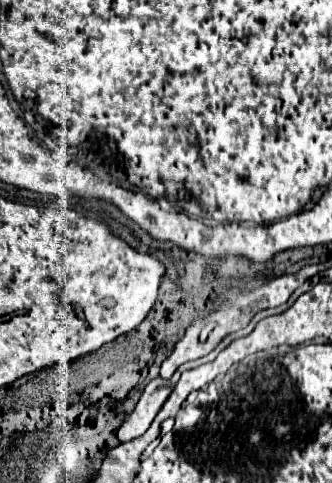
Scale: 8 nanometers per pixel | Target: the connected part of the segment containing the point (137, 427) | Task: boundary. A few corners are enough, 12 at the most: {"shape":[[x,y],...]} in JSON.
{"shape":[[156,378],[144,388],[134,412],[118,428],[120,442],[142,436],[176,386]]}

